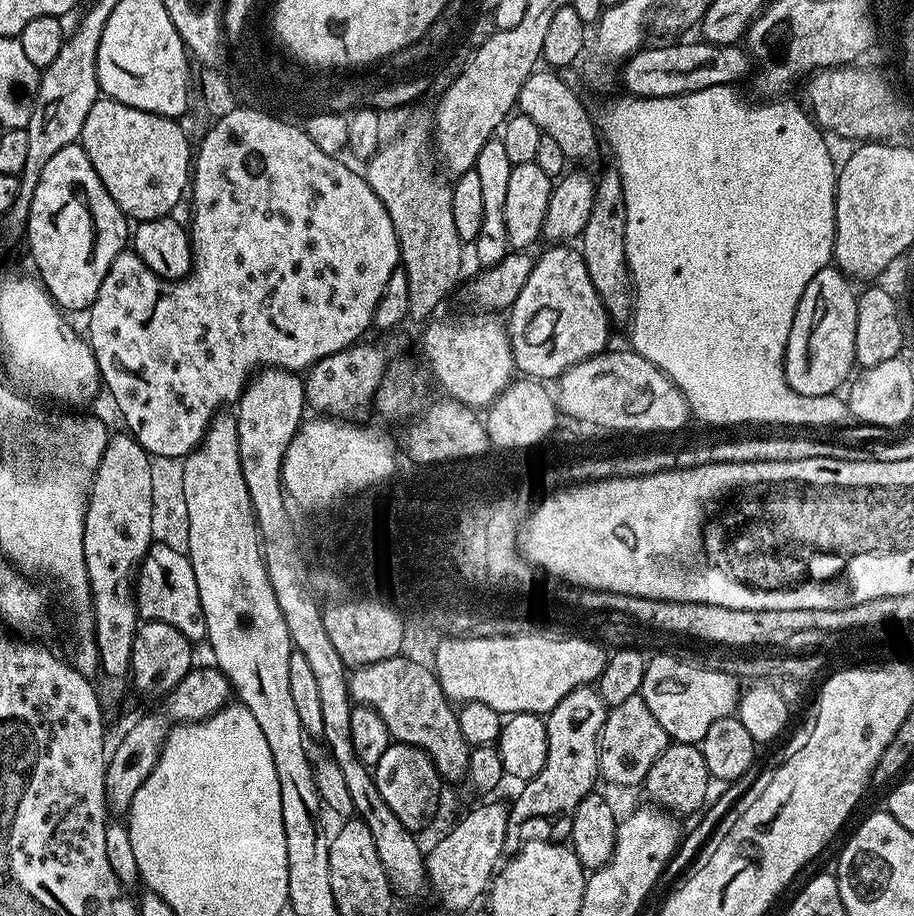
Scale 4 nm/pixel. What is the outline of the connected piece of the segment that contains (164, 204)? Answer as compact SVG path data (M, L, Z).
M107 98L96 100L94 106L90 106L90 114L86 114L86 123L82 126L78 143L86 150L90 166L94 166L98 178L102 178L102 186L106 186L110 198L114 198L125 216L133 221L153 220L169 215L173 211L172 207L183 196L185 199L189 191L194 148L188 145L188 136L180 123L179 119L150 114L146 110L134 110L134 106Z

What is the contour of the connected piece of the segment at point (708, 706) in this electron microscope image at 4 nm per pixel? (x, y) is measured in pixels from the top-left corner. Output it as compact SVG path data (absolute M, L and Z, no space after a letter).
M656 656L647 661L639 695L644 697L646 706L650 706L654 718L658 718L658 726L666 730L668 737L682 744L699 745L706 730L710 730L718 718L735 713L742 691L741 685L736 684L739 684L737 677L719 667L699 668L676 656Z

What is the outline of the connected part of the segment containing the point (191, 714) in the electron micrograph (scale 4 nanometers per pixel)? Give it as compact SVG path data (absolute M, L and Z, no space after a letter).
M216 666L210 668L193 667L191 672L174 686L172 691L163 697L164 705L153 712L145 714L141 720L136 720L124 732L124 737L116 744L116 749L111 749L104 765L104 803L107 811L127 813L134 802L134 794L146 782L154 770L154 766L160 757L160 751L164 748L164 740L168 737L168 731L177 724L186 724L193 720L206 720L219 712L229 703L230 685L227 677Z

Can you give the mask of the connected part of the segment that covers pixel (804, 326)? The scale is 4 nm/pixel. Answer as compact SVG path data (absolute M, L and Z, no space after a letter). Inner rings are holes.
M828 265L807 283L795 308L794 322L791 323L787 348L784 351L784 377L787 378L787 384L804 397L822 397L837 393L840 390L838 388L844 382L847 383L851 377L850 372L855 367L854 339L857 330L858 296L849 284L849 279L839 268Z

